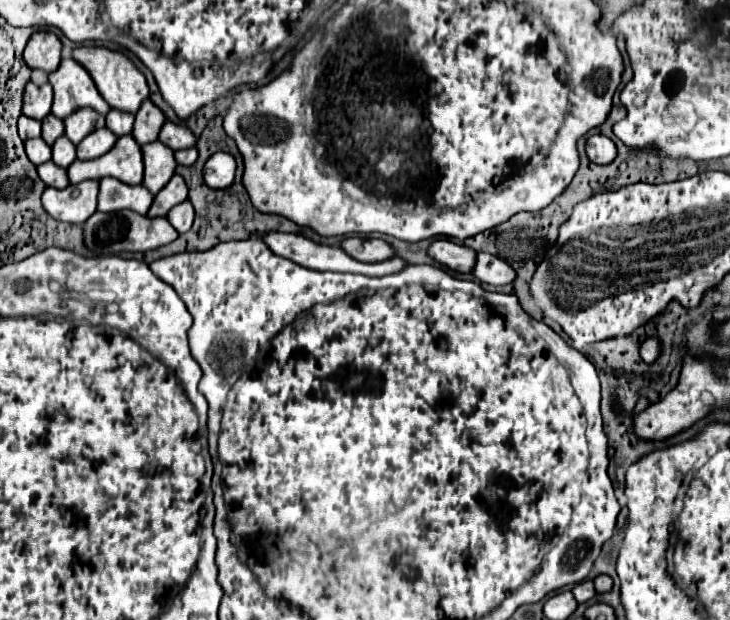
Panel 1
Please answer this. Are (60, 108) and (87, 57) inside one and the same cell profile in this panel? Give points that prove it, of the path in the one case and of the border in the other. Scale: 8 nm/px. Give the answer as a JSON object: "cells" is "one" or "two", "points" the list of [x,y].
{"cells":"two","points":[[73,58],[91,75],[97,90],[99,90],[101,96],[105,98],[111,108]]}

